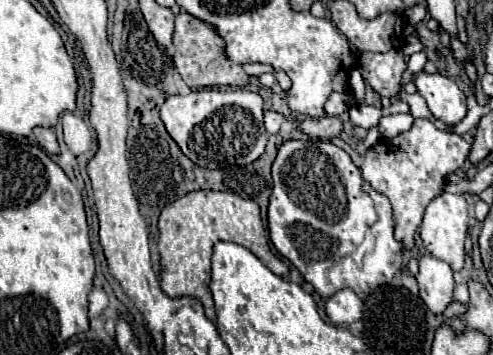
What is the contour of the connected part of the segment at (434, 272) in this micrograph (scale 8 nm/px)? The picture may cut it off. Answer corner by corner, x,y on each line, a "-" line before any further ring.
427,254
419,258
417,284
419,296
435,314
441,314
453,298
453,270
449,268
449,264
435,256

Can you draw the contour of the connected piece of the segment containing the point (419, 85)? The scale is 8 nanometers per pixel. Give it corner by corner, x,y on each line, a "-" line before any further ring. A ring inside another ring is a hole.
423,70
413,74
413,78
417,92
425,98
431,114
437,120
455,126
465,118
467,114
465,94
451,78
441,74
427,74

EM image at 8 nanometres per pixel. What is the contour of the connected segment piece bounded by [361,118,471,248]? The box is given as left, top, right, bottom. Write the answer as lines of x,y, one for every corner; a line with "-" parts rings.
421,118
413,122
411,130
399,134
393,140
381,140
367,150
361,164
363,178
391,200
397,222
395,234
397,240
405,244
405,248
411,248
415,244
415,234
419,230
425,206
443,192
445,178
463,166
469,150
469,142
463,140
459,134
437,130
429,120

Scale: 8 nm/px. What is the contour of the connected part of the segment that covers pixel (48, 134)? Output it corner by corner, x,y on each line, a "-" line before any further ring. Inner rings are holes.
35,128
35,138
37,142
49,152
49,154
57,154
59,152
59,144
57,144
57,138
53,134
53,128

